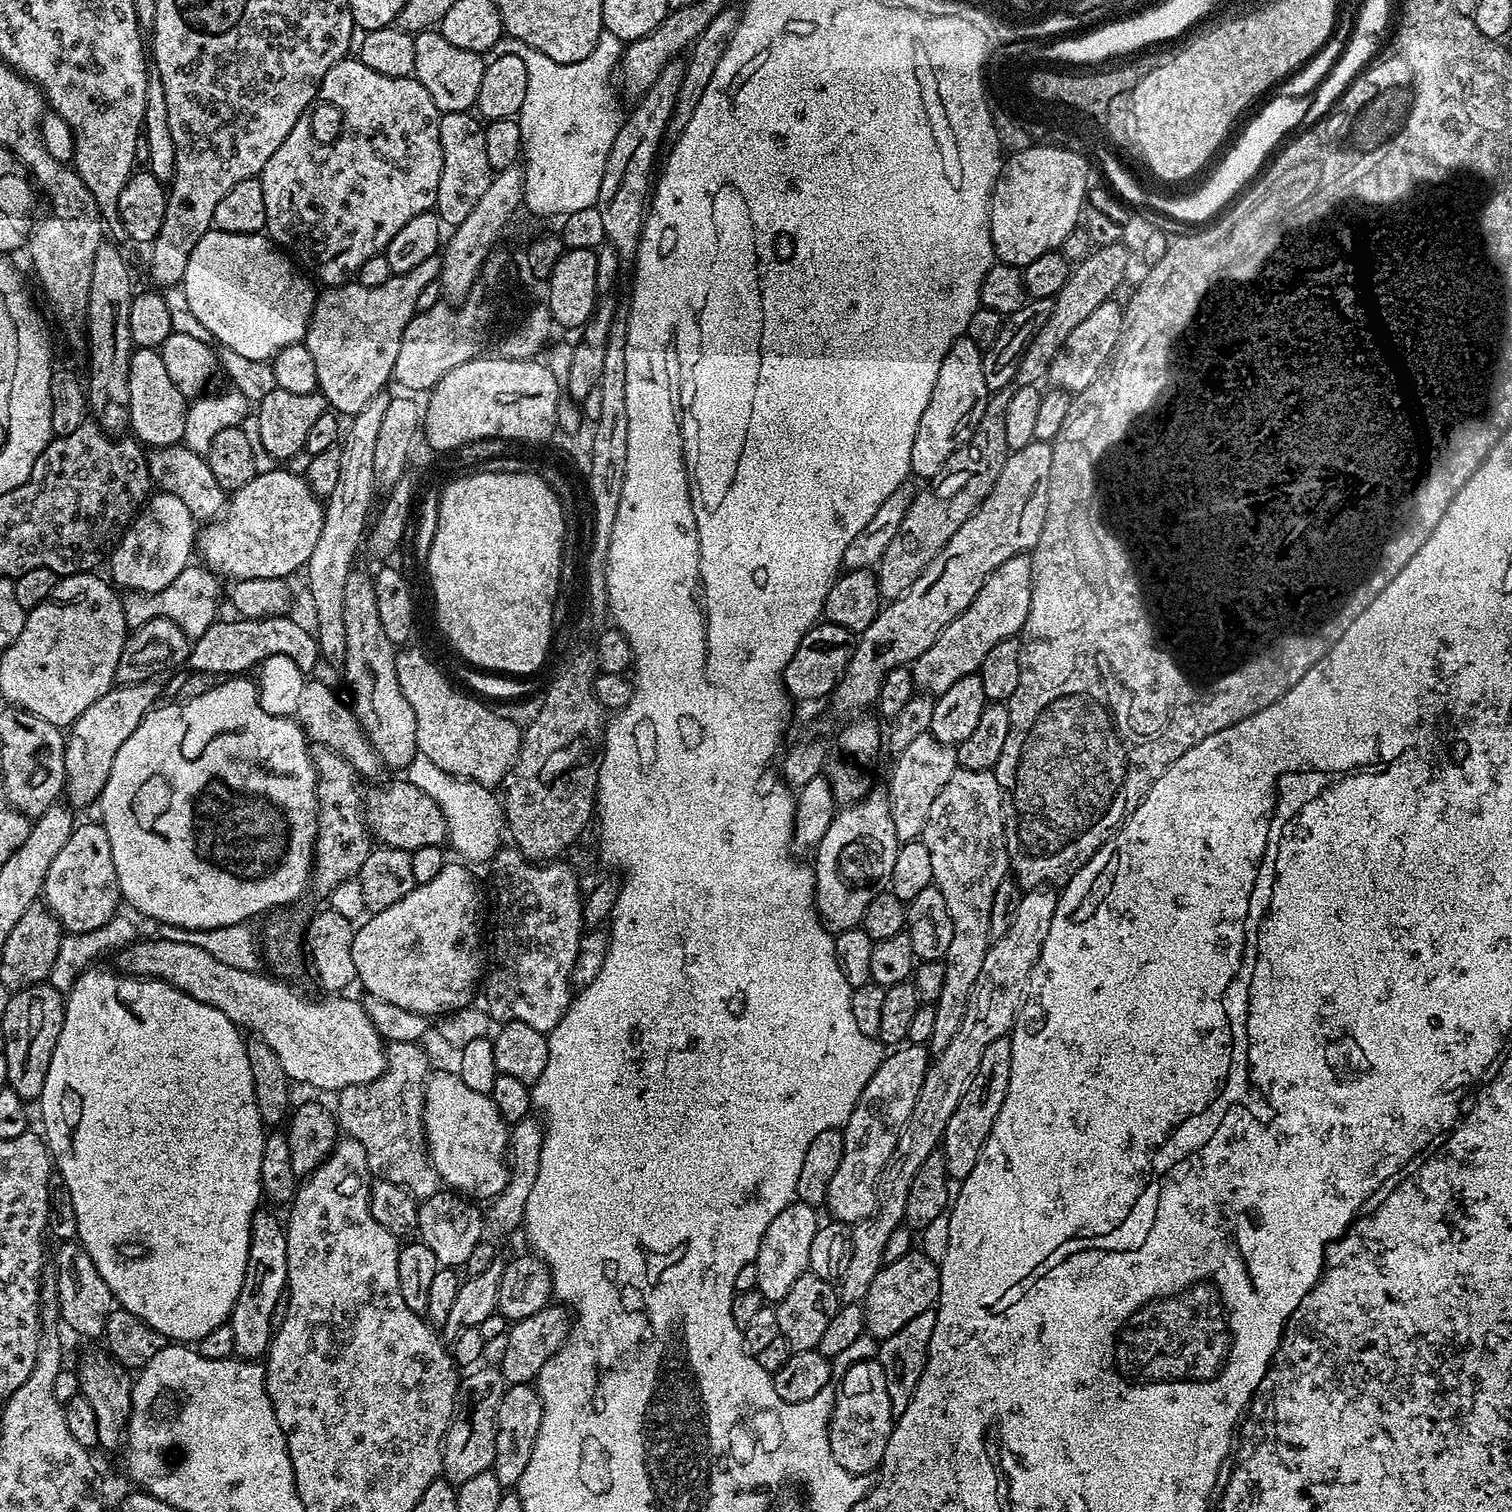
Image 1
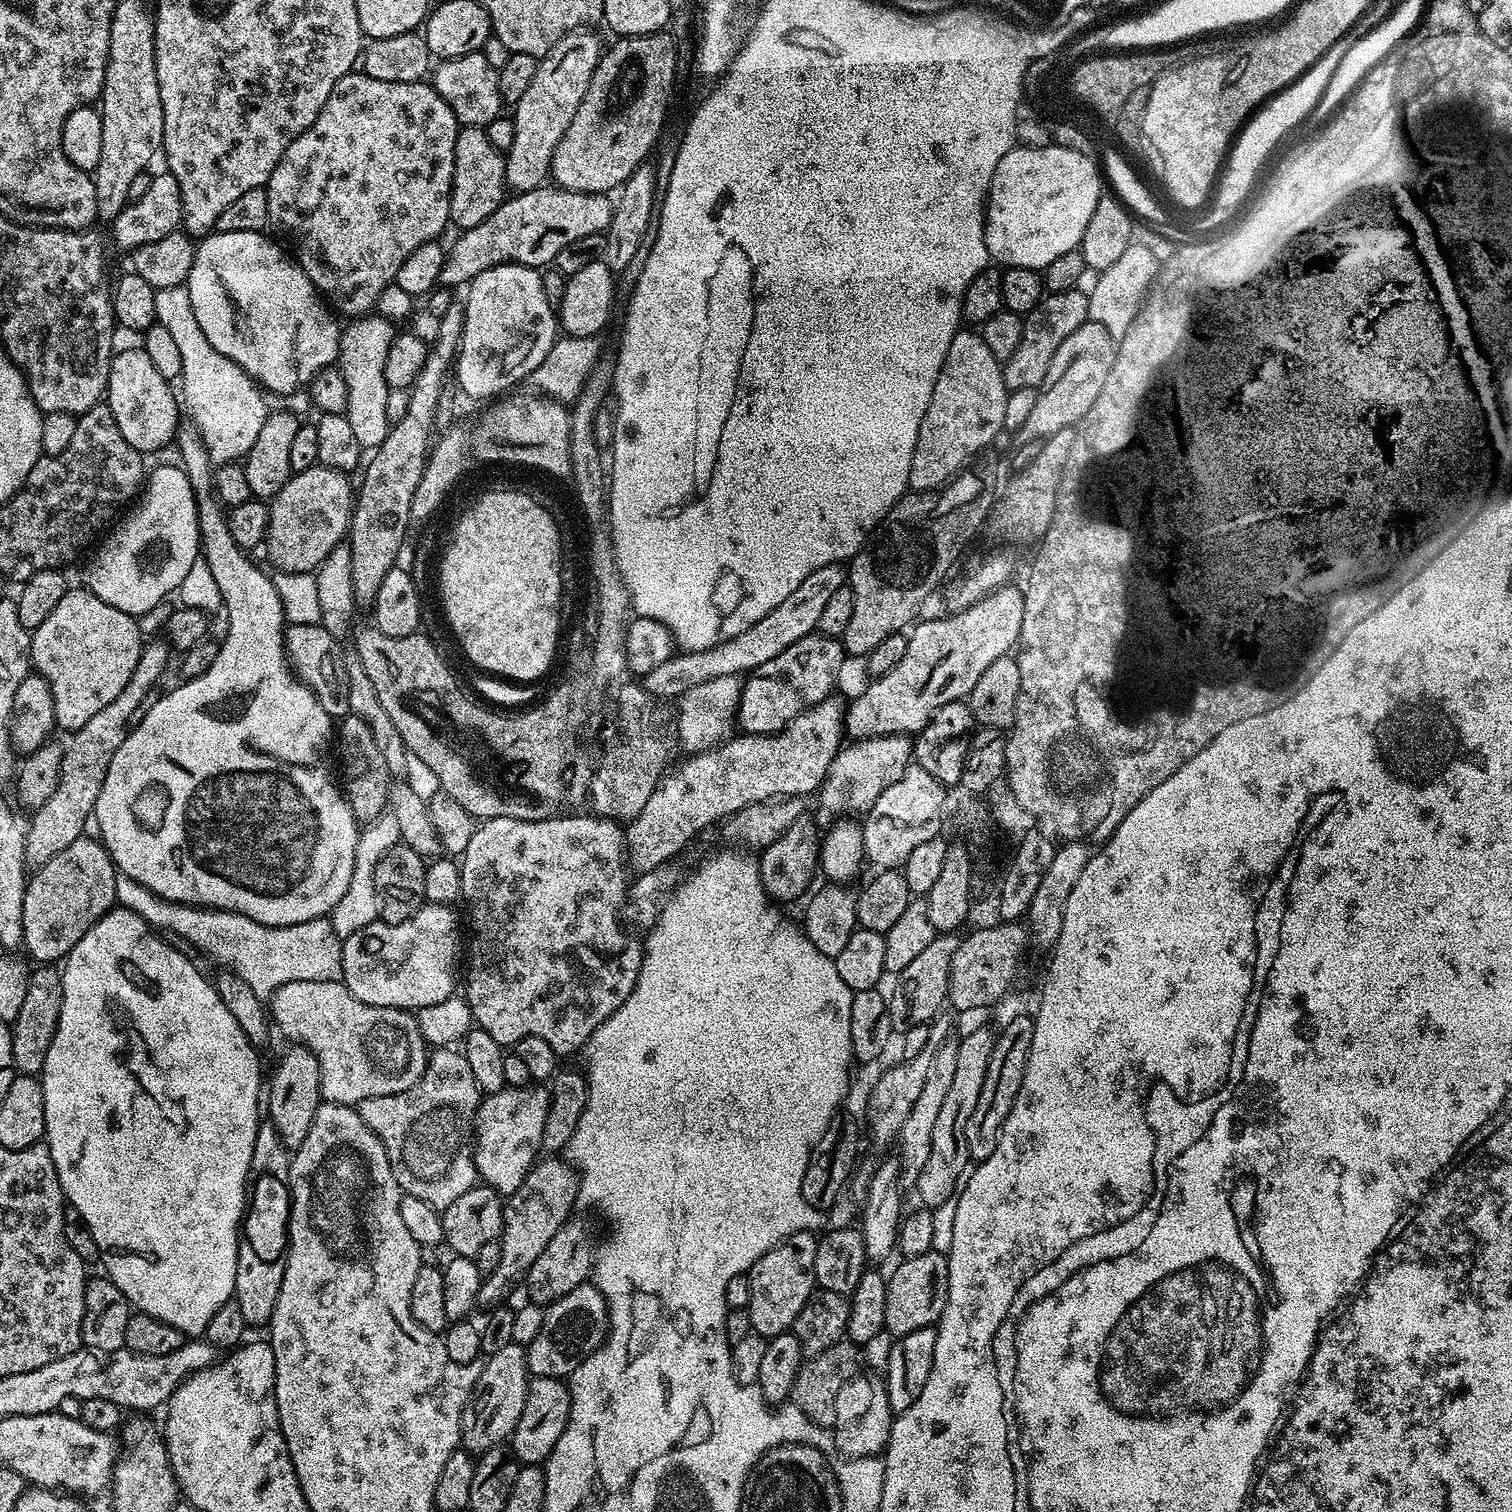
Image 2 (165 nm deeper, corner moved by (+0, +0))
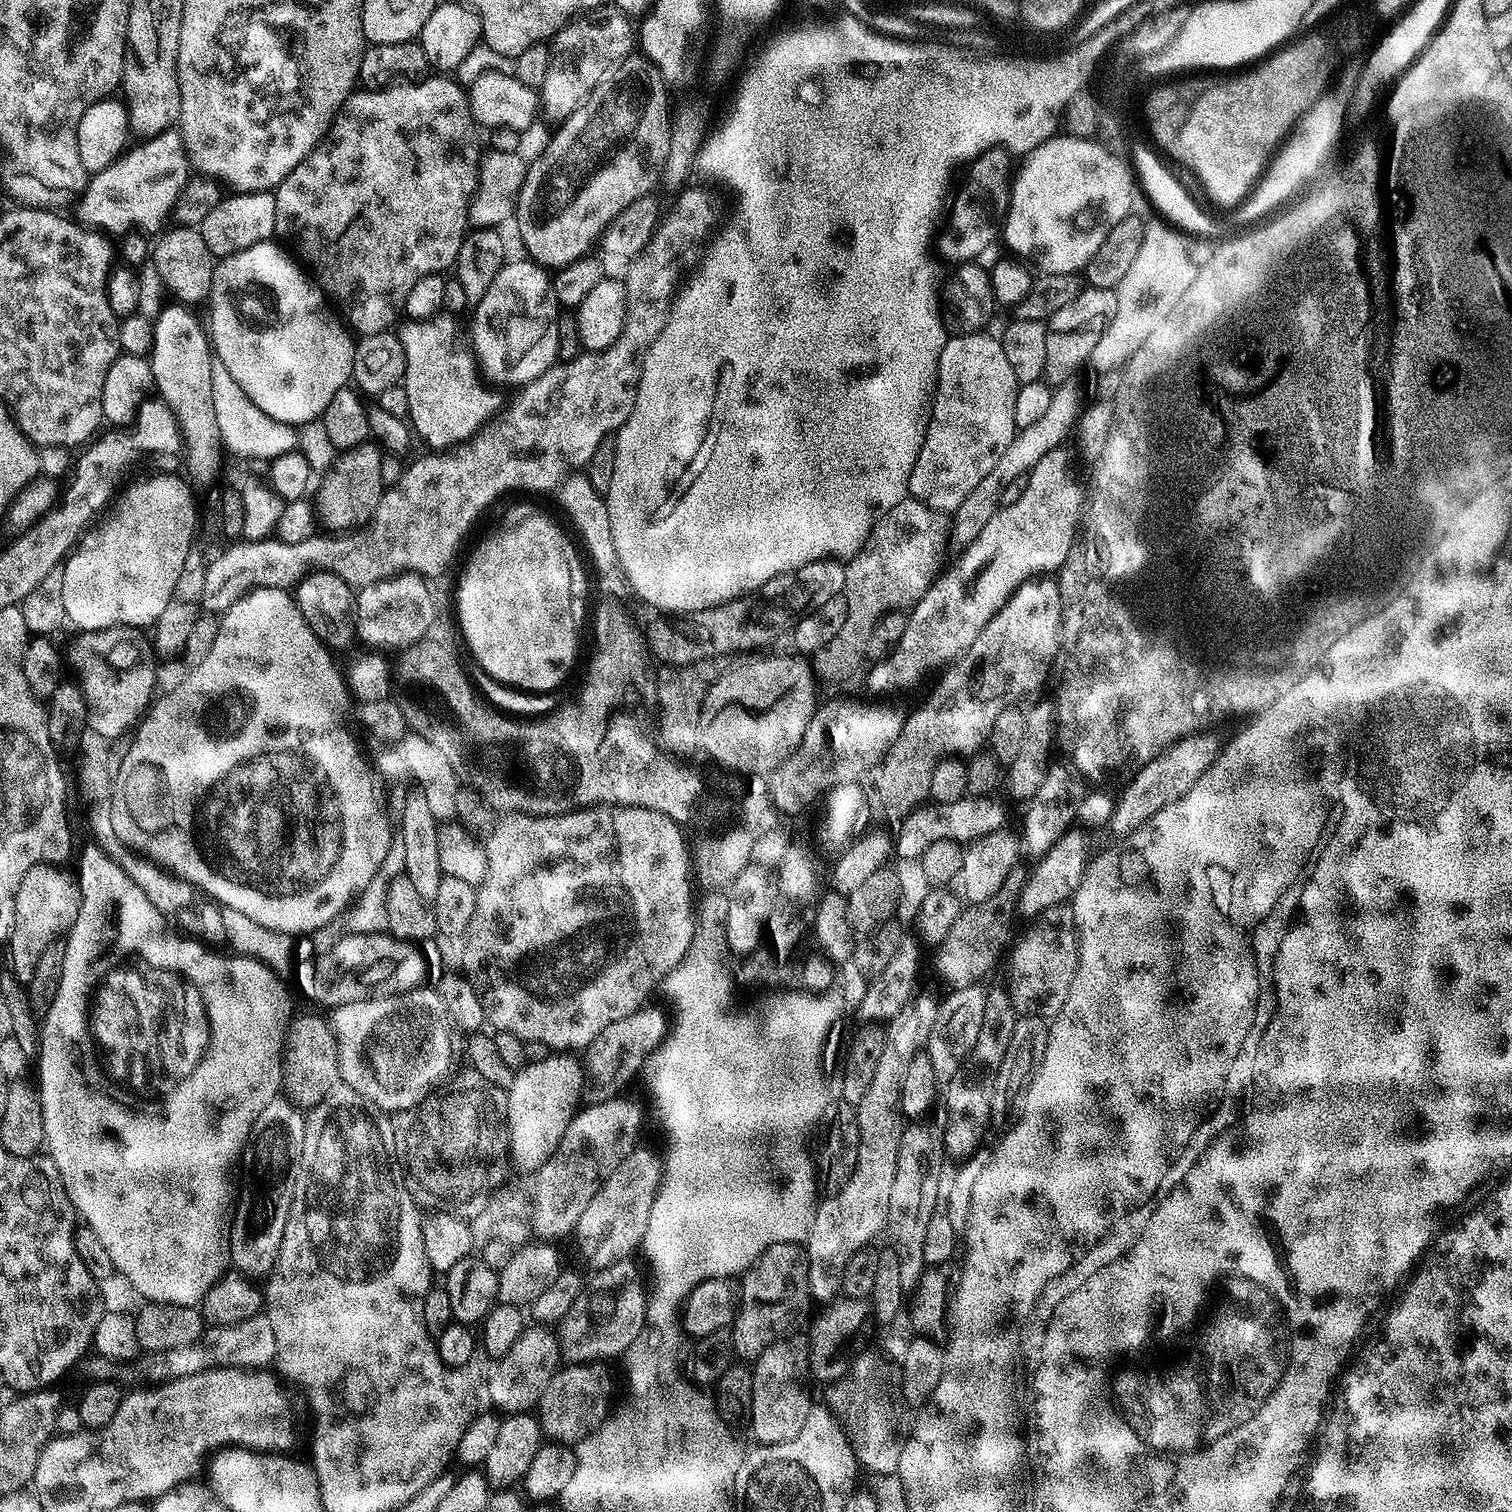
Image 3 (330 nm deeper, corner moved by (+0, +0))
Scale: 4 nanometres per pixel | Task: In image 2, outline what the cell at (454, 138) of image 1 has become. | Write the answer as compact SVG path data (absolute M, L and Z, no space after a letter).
M480 126L461 127L458 138L454 142L454 178L452 179L452 193L450 194L450 220L457 224L460 230L478 226L478 222L486 222L494 210L503 204L506 199L506 166L505 153L500 152L490 142L487 131Z

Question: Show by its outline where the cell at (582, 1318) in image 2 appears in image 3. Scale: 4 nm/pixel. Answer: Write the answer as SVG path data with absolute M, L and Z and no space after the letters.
M631 1259L601 1268L580 1291L574 1306L558 1325L560 1358L565 1365L594 1364L623 1357L634 1341L641 1339L648 1319L648 1292Z

